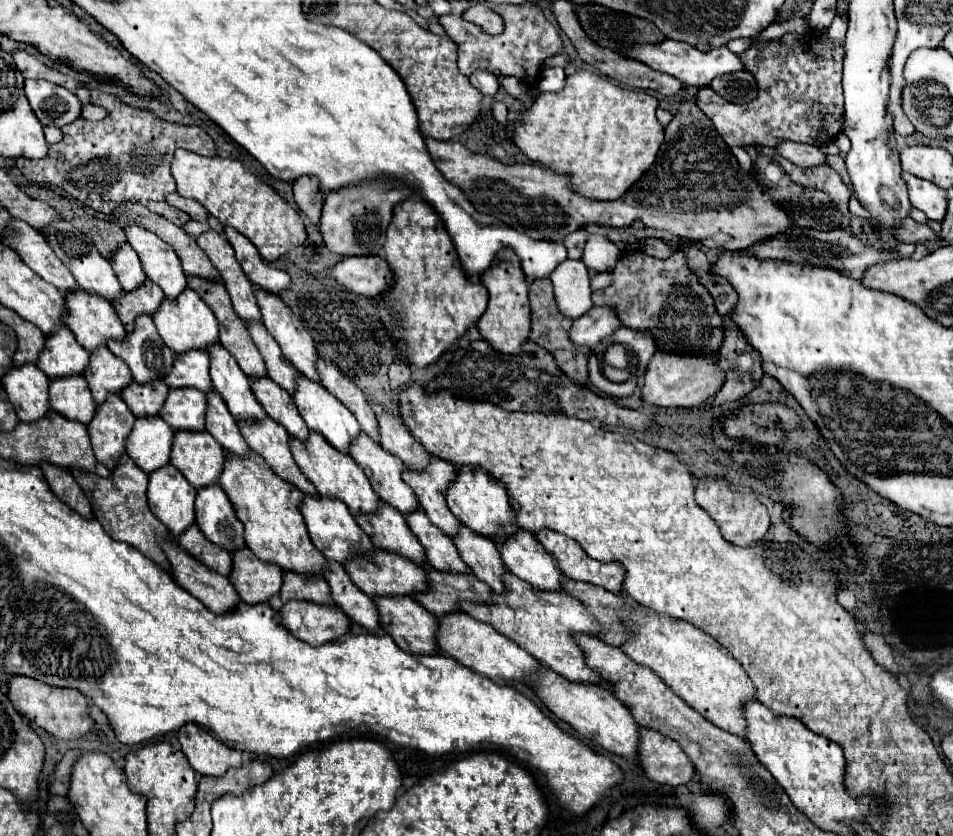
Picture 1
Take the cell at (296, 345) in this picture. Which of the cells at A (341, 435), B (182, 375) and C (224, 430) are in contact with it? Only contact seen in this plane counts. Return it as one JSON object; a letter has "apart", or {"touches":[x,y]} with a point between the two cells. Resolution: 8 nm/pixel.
{"A":{"touches":[308,377]},"B":"apart","C":"apart"}

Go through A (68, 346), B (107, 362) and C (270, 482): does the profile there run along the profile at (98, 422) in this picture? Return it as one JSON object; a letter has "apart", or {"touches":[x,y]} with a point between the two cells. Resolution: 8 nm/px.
{"A":"apart","B":{"touches":[108,396]},"C":"apart"}

